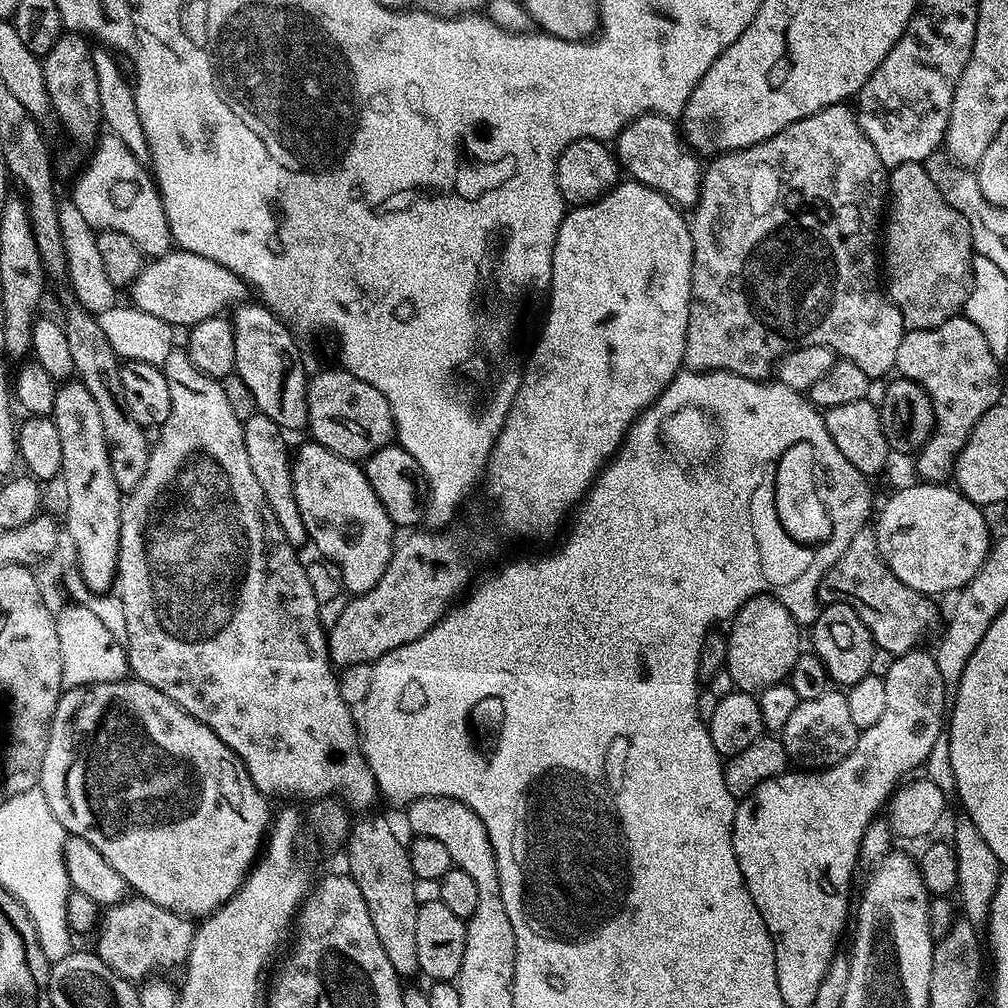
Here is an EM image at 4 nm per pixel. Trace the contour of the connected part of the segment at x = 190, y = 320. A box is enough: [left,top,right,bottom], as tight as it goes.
[130,250,250,330]

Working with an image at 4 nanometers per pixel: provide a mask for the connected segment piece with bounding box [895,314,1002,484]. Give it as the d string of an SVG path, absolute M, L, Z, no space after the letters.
M962 314L942 322L942 326L937 328L914 328L905 331L902 346L898 346L895 371L901 377L913 380L926 392L932 400L935 416L931 436L914 456L916 472L920 475L917 477L921 481L943 484L949 479L950 473L956 467L958 454L962 446L966 446L978 418L982 418L982 414L986 414L986 410L990 410L995 404L1001 403L1000 368L1001 361L994 358L982 330L978 330L978 326L974 326L974 322L970 322Z

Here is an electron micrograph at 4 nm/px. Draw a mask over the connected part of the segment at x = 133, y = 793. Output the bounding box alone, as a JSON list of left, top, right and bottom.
[38,678,270,918]

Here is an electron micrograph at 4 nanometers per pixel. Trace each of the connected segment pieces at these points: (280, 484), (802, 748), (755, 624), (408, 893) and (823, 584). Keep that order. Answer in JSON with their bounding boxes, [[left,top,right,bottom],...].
[[243,414,309,550],[778,690,861,770],[726,595,801,694],[346,815,421,978],[818,526,937,658]]

